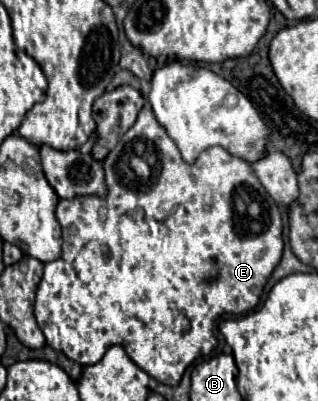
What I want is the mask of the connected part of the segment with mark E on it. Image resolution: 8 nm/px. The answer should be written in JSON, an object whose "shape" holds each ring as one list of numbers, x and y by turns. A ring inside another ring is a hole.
{"shape":[[148,105,140,111,134,127,130,127,126,131,126,135,120,137,116,147,106,155,104,175,106,175,106,187,108,187,106,197,86,195,86,197,58,201,56,219,62,229,64,245,62,245,62,255,58,259,44,263,44,275,42,275,42,281,38,283,36,303,34,303,36,321,46,337,47,345,56,351,66,353,68,359,72,359,84,367,98,363,110,345,122,345,126,349,126,353,130,355,130,359,142,371,146,371,150,377,154,377,156,381,160,381,164,385,178,385,186,367,190,363,194,363,198,357,210,355,210,351,216,347,216,337,212,331,214,321,224,313,236,313,236,315,248,313,258,305,262,289,282,257,282,245,284,245,282,243,282,215,278,211,276,201,272,201,272,197,268,197,268,191,256,179,252,167,244,159,232,157,226,149,210,147,204,153,200,153,200,157,192,165,186,163,180,157,180,151,174,145,174,141,168,137,166,129,156,121,156,117],[102,205,106,205,106,209,108,209,106,221,100,221,100,217,98,217,98,209]]}

